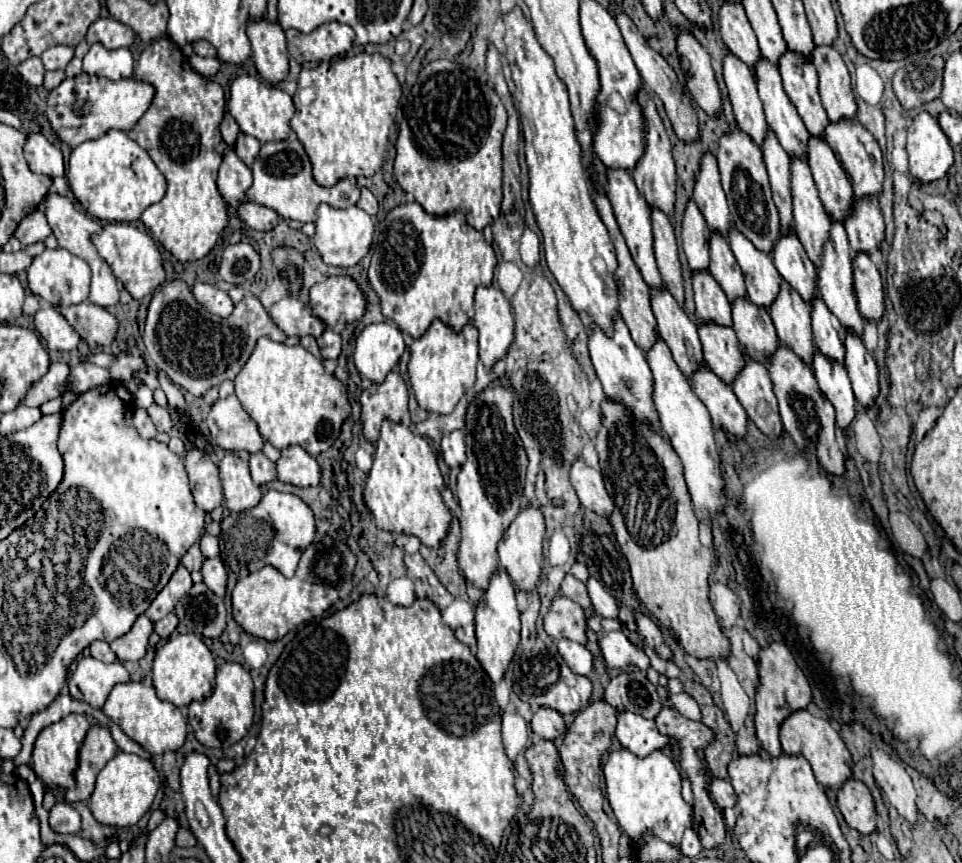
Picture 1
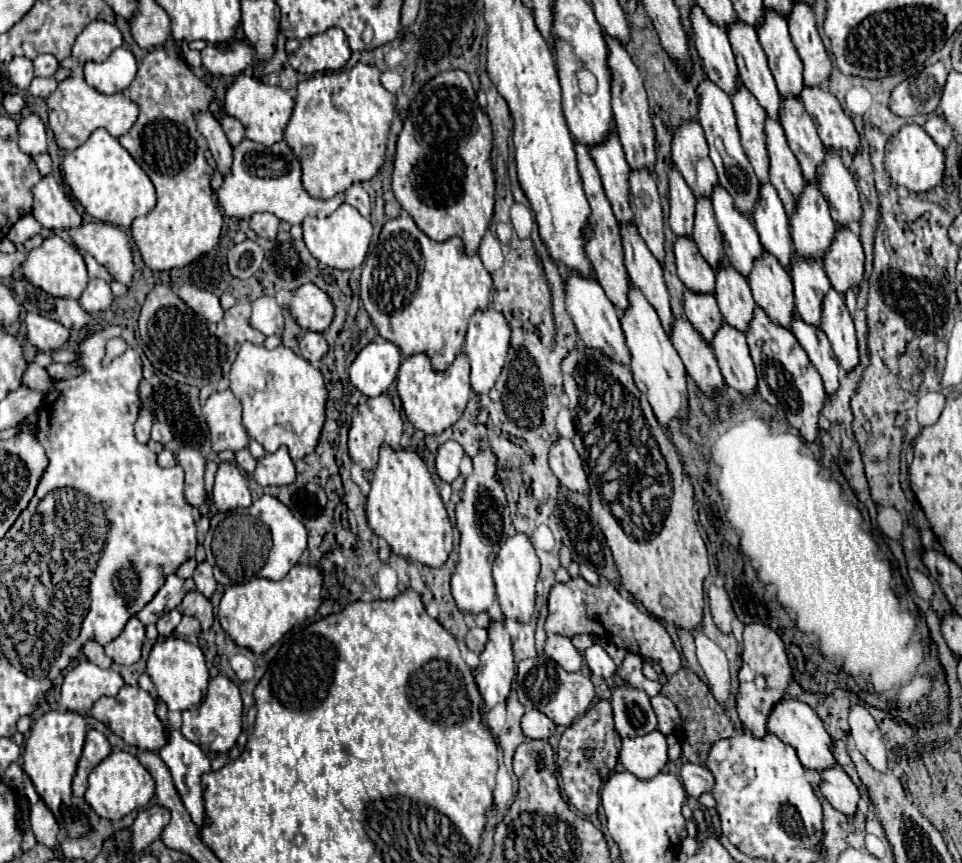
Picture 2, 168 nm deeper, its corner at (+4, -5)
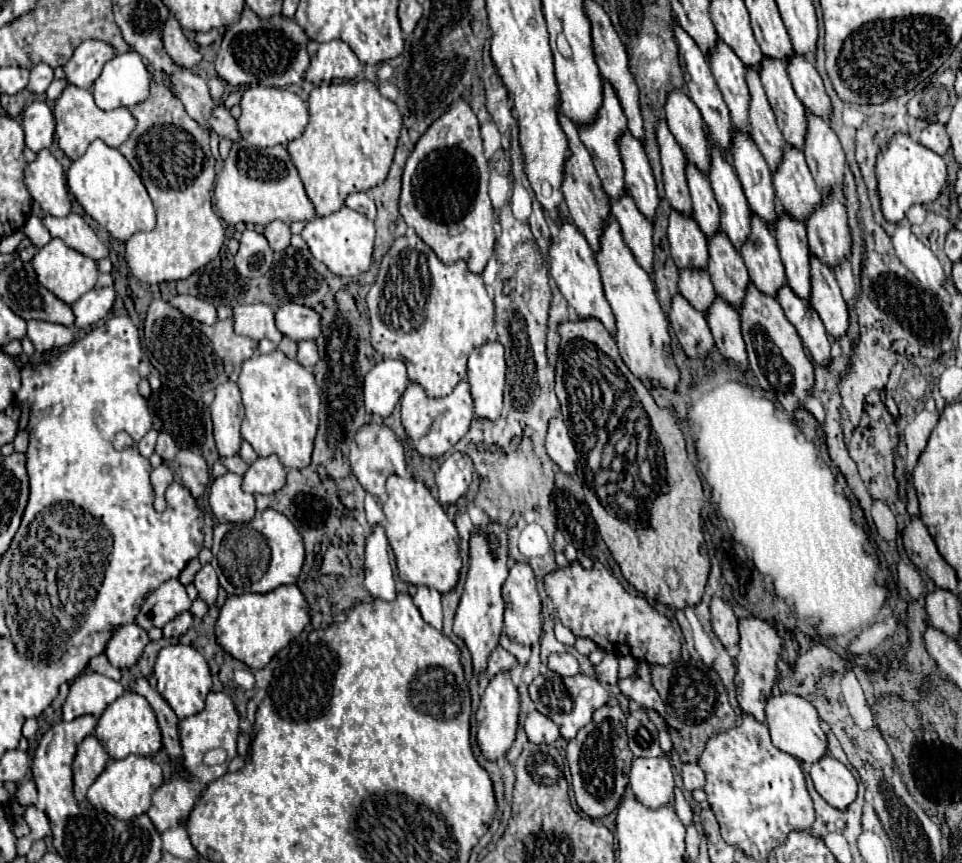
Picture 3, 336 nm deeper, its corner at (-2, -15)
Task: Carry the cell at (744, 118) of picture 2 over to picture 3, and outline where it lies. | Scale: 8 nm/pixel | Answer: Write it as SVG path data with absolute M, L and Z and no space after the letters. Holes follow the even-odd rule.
M718 41L716 49L710 55L710 67L716 77L716 83L724 95L724 101L730 109L734 127L742 127L742 131L750 131L750 91L746 87L746 67L734 55L734 51Z

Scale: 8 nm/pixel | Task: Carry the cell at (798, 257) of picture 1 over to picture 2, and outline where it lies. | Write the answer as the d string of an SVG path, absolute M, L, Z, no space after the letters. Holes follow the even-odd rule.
M772 183L760 185L760 197L754 205L752 221L754 221L754 227L760 235L764 249L768 249L768 253L776 253L776 257L780 257L780 263L788 269L788 261L792 261L792 249L794 247L792 247L792 237L788 237L788 215L784 211L784 205L782 205L782 201L780 201Z

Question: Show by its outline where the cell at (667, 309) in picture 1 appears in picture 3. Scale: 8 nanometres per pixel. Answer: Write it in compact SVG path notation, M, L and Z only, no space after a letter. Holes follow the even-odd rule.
M624 195L620 201L612 201L612 215L618 219L626 247L632 251L638 265L654 279L654 243L652 223L638 211L634 199Z

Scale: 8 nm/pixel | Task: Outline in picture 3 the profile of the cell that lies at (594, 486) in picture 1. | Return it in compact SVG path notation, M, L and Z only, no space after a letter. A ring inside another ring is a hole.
M556 417L550 421L548 435L546 435L546 449L550 459L560 467L562 473L568 473L570 477L576 477L576 449L574 443L566 431L566 425L562 417Z

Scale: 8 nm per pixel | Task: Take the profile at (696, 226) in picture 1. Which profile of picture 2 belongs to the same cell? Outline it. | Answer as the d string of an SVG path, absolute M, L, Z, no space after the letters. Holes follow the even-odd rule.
M672 165L670 179L670 227L674 233L692 233L692 213L696 211L696 197L680 171Z

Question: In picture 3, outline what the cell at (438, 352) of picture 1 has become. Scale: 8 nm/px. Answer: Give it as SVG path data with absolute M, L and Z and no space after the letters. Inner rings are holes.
M410 381L408 389L400 399L400 405L402 405L402 425L406 429L406 435L412 439L418 453L426 457L440 457L446 451L450 451L466 435L470 421L474 417L474 399L470 395L470 383L466 381L460 381L450 395L440 399L428 397L422 385Z

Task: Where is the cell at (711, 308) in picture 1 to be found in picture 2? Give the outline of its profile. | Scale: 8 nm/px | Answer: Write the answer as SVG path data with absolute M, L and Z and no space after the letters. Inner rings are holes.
M676 237L674 239L674 255L678 277L688 289L704 289L704 293L714 293L716 275L706 259L700 255L692 237Z

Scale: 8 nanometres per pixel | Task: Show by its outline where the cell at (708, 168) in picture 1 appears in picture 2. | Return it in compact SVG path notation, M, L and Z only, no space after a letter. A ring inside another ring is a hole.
M690 119L674 129L672 161L694 193L704 193L706 197L712 195L712 185L716 185L718 177L698 119Z

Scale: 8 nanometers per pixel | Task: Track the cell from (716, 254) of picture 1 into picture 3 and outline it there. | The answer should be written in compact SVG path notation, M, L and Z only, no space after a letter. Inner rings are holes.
M688 165L686 167L686 177L688 177L688 187L690 187L690 195L692 195L692 205L694 205L694 219L698 223L698 227L702 227L702 233L710 239L710 235L714 235L714 231L718 231L720 223L720 207L714 199L710 181L694 167Z

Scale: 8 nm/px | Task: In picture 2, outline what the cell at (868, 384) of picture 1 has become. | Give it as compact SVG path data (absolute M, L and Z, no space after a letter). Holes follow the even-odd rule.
M830 289L822 301L822 319L820 327L828 335L832 349L844 371L850 371L858 365L858 343L854 335L854 323L846 309L844 295L836 289Z

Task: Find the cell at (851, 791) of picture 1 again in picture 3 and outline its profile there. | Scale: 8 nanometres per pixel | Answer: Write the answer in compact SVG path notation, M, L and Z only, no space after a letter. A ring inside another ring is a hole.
M826 755L818 763L814 763L810 769L810 777L816 791L828 805L836 809L846 809L850 803L854 803L858 783L854 775L846 769L846 765L842 765L834 757Z

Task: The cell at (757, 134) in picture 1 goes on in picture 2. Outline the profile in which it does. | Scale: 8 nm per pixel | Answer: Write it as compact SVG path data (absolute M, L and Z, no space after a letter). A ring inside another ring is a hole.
M694 5L690 9L690 21L694 31L694 45L702 59L706 75L712 81L716 81L720 89L732 93L732 85L736 85L736 81L740 79L732 47L728 45L726 31L714 25L700 5Z

